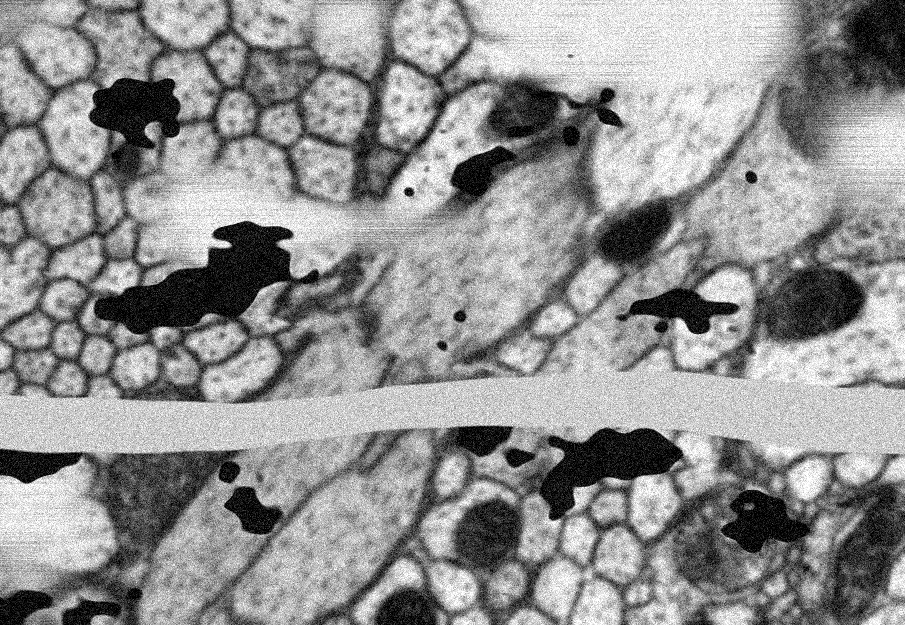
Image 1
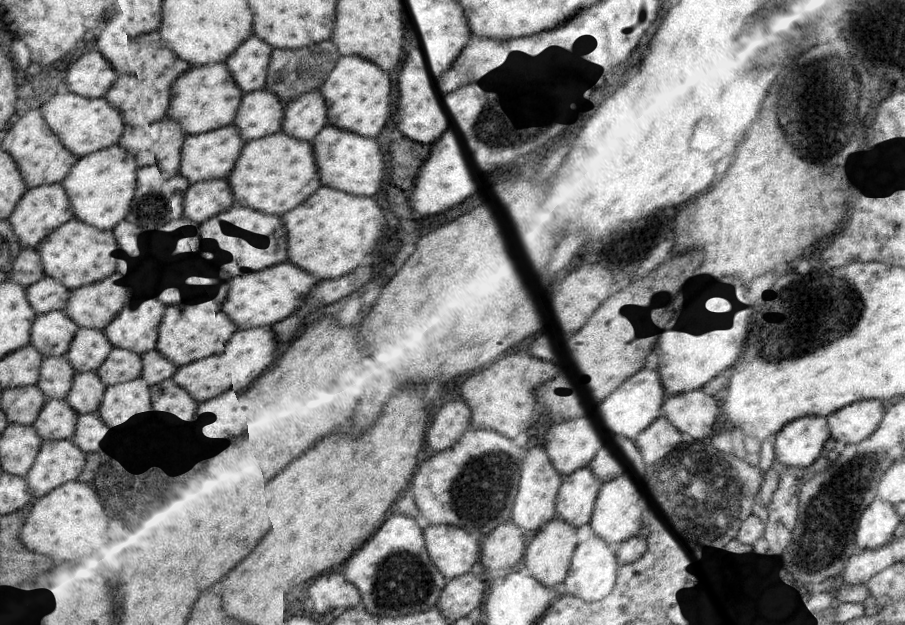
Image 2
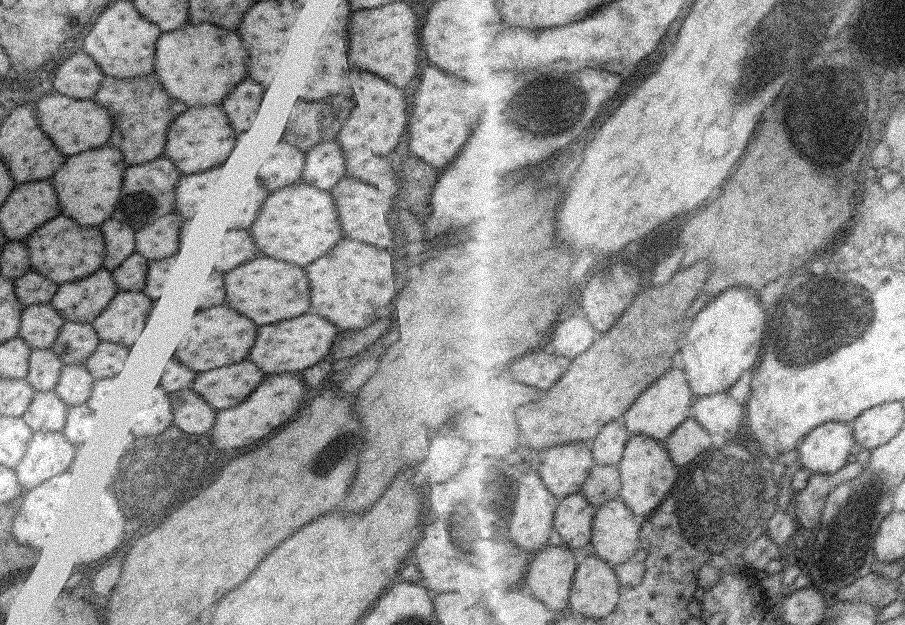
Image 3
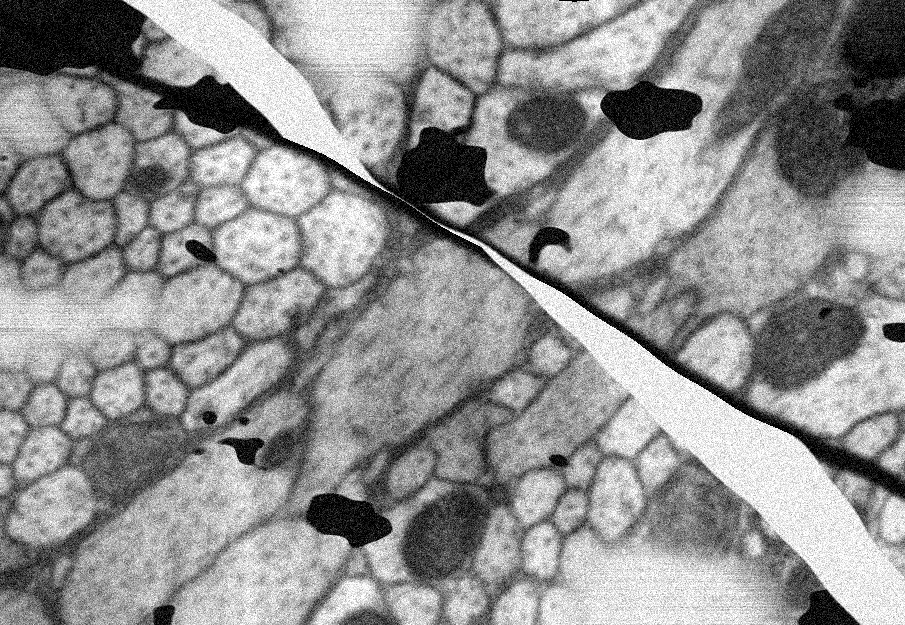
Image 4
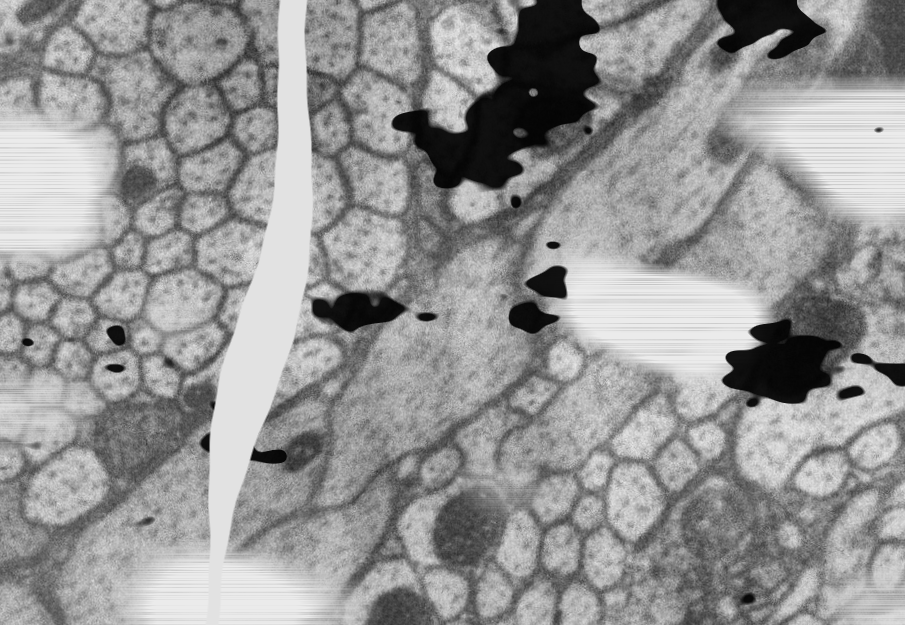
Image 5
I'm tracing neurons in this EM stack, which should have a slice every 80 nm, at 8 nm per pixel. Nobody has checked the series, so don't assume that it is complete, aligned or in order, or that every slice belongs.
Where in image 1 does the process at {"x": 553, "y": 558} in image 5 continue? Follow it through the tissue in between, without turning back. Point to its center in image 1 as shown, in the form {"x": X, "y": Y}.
{"x": 579, "y": 536}

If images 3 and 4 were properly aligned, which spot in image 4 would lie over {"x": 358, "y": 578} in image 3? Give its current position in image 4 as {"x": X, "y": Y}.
{"x": 311, "y": 569}

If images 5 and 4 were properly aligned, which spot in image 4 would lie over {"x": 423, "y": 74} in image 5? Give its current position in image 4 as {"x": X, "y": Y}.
{"x": 422, "y": 71}

